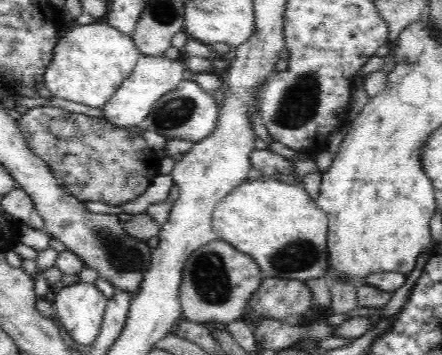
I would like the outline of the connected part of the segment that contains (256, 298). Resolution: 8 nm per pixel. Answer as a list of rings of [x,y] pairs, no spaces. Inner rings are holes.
[[[264,277],[247,303],[247,317],[252,314],[282,320],[287,315],[307,314],[312,297],[311,288],[303,280]]]

